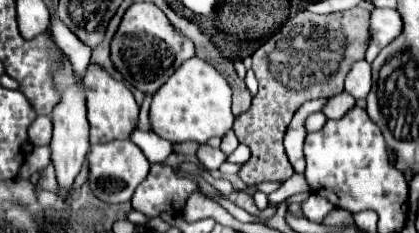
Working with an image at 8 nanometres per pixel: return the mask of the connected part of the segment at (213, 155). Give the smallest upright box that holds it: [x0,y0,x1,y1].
[197,145,225,171]

